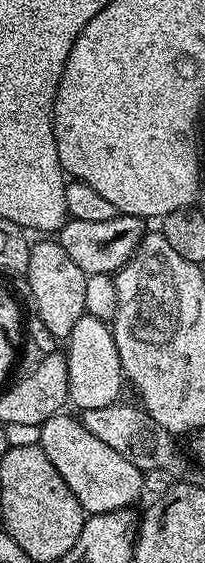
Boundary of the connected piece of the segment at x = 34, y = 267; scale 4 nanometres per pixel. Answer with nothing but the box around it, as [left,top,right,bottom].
[25,238,88,341]

